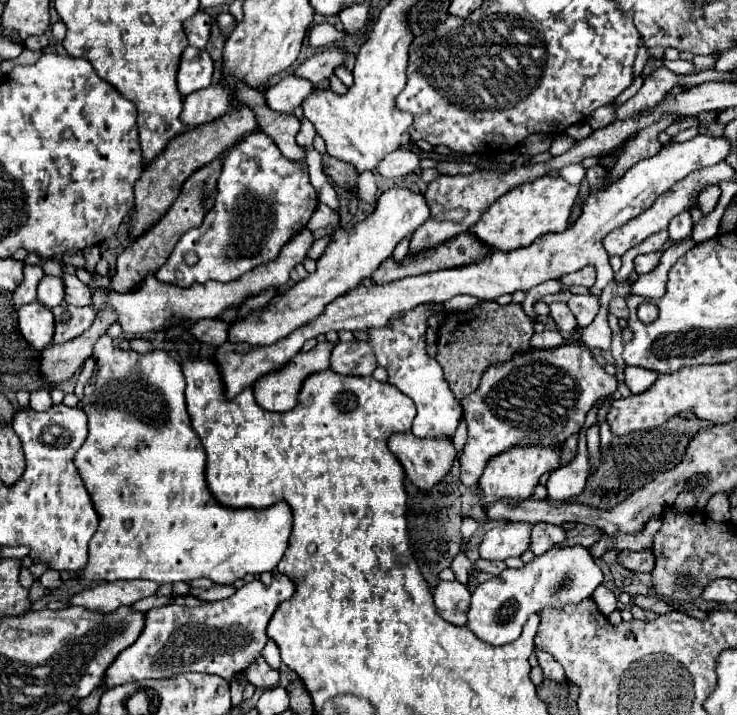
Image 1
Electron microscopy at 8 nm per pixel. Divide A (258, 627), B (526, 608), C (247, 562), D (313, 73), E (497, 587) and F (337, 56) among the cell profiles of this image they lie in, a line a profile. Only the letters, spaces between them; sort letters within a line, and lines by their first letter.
A
B E
C
D F

